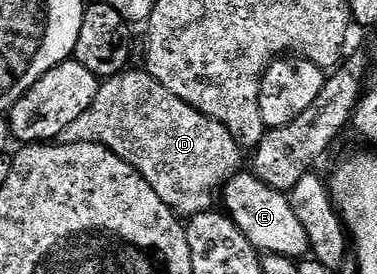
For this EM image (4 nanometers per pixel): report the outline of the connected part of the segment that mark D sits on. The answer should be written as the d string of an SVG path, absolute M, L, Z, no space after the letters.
M146 70L120 72L102 81L97 98L73 126L63 131L62 143L100 144L129 162L157 190L157 198L190 218L216 207L215 195L240 171L244 149L221 122L193 110L177 94L169 94Z

